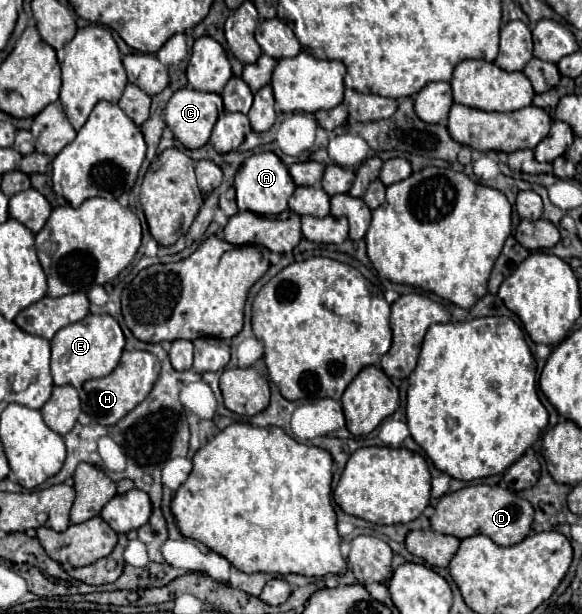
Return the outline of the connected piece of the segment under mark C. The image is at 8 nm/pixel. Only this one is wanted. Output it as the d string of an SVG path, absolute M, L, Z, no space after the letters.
M186 86L176 90L168 100L164 122L186 148L202 148L210 140L214 122L223 111L222 106L218 94Z

